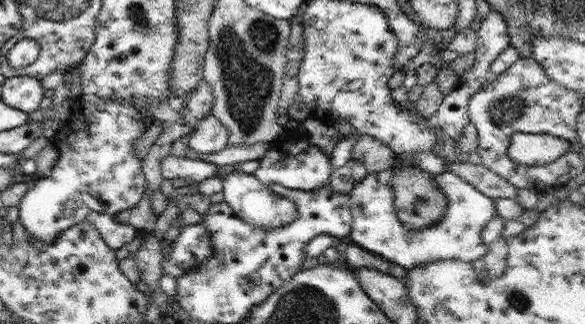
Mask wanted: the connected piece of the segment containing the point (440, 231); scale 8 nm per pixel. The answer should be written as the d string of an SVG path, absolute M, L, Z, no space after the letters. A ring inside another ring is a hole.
M389 168L377 173L367 173L362 181L355 182L352 189L348 191L348 205L353 217L349 236L353 243L390 263L402 266L406 271L447 260L471 264L483 257L489 247L484 244L484 238L480 233L497 213L491 197L480 193L462 177L450 171L432 175L436 184L446 194L448 209L445 209L442 221L436 225L416 231L406 229L400 223L394 209L394 191L392 191L394 172L396 172L394 168Z

